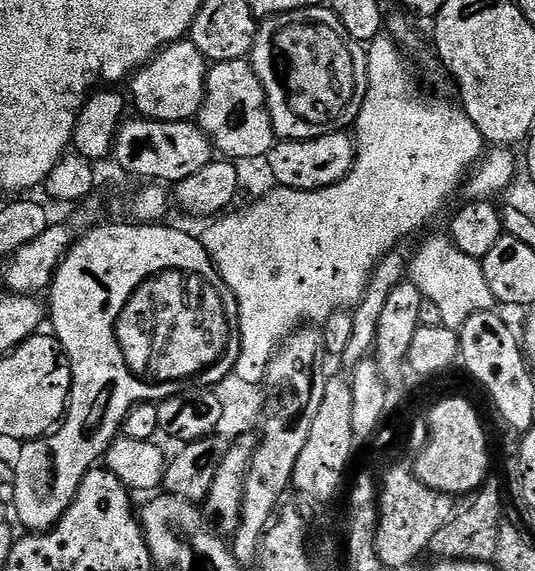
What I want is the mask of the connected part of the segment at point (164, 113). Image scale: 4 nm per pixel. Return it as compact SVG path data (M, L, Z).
M185 39L182 41L176 41L172 45L165 45L155 57L152 58L148 64L143 65L142 68L137 69L135 73L132 74L130 78L130 86L132 85L132 97L130 93L130 101L136 104L136 109L141 118L147 119L149 121L192 121L193 118L199 114L200 107L204 102L204 88L206 87L206 79L208 78L208 70L210 68L209 62L204 60L202 51L198 51L198 47L194 47L194 43L190 39Z

